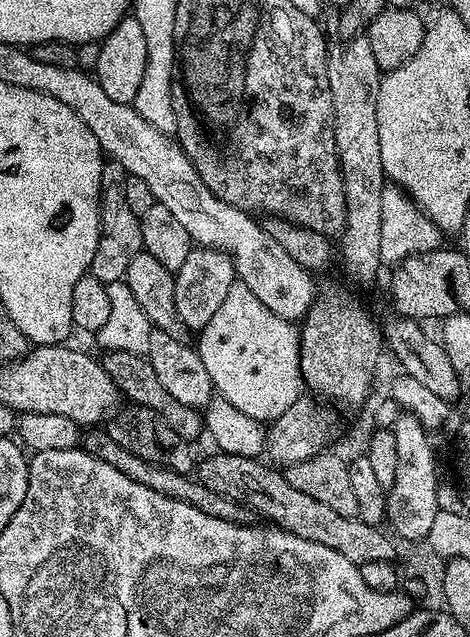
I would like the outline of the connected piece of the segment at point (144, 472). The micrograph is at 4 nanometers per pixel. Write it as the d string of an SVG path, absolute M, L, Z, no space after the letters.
M92 429L89 431L92 432L88 436L85 434L82 439L83 450L88 451L102 461L106 461L106 465L114 465L114 469L126 473L126 477L130 477L134 481L138 481L142 485L146 485L150 489L162 493L166 497L174 497L186 505L194 505L194 509L198 509L210 517L240 521L243 520L243 515L246 515L245 508L241 504L235 503L232 499L222 497L210 489L206 489L206 485L199 483L191 474L174 473L174 469L166 469L165 467L159 467L153 463L142 461L142 457L138 457L134 453L122 449L122 445L118 445L118 441L114 441L108 436L107 430Z

